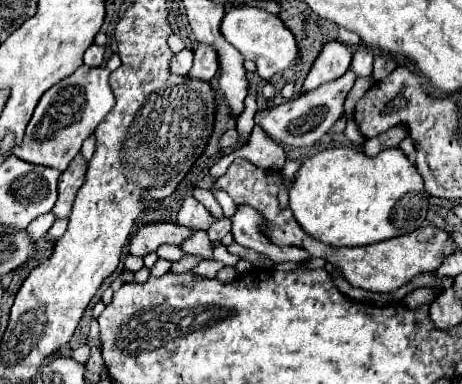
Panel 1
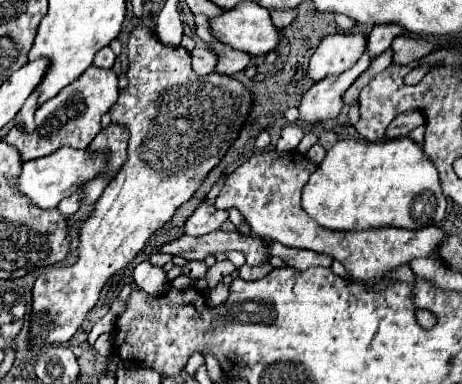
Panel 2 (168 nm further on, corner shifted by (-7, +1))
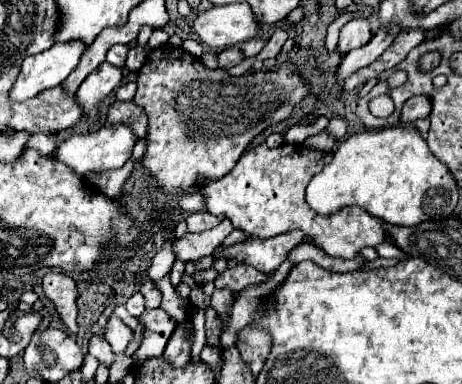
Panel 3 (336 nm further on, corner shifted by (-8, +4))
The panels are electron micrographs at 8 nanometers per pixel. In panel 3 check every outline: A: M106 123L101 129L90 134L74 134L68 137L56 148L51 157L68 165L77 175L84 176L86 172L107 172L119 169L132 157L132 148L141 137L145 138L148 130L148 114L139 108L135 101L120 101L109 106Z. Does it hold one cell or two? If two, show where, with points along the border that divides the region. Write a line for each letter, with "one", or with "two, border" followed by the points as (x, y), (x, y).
A: two, border (105, 124), (128, 124), (137, 138)

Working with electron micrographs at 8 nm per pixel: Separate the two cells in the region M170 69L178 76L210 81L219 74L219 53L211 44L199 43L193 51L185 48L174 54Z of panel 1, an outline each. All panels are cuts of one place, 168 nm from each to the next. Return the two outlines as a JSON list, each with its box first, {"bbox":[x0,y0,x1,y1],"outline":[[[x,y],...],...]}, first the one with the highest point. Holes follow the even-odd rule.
[{"bbox":[189,43,220,81],"outline":[[[199,43],[194,48],[194,66],[189,77],[210,81],[218,76],[220,70],[219,53],[211,44]]]},{"bbox":[171,49,194,76],"outline":[[[183,49],[180,53],[174,54],[171,60],[171,72],[178,76],[189,76],[192,67],[194,66],[194,51]]]}]

